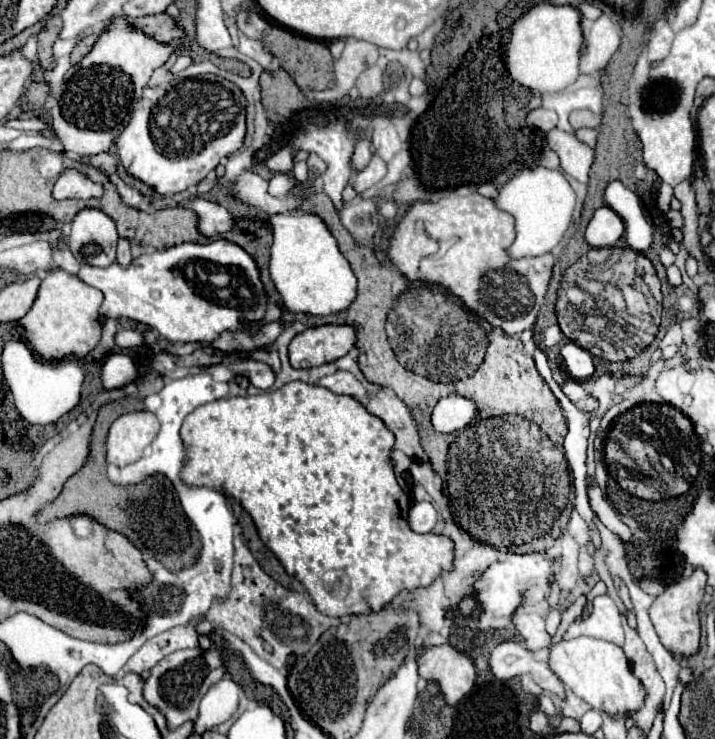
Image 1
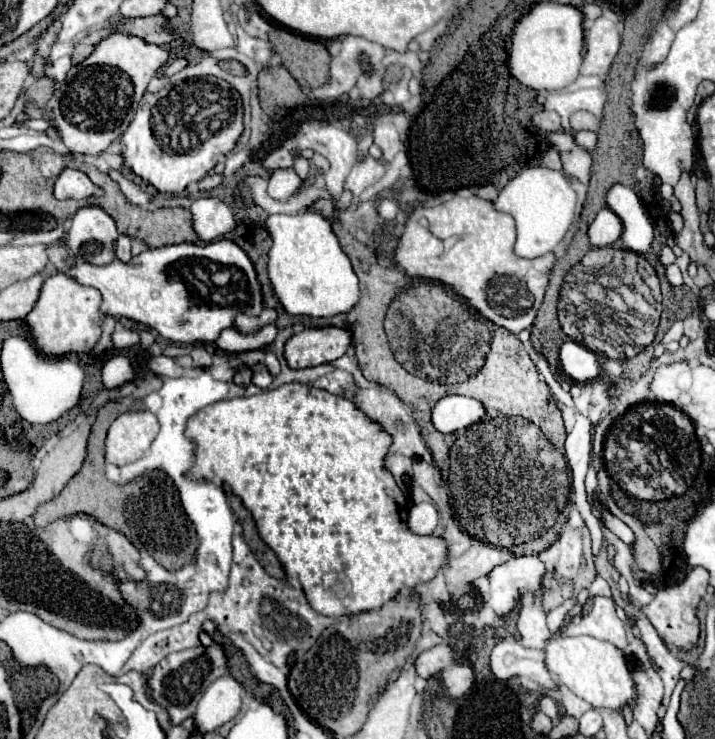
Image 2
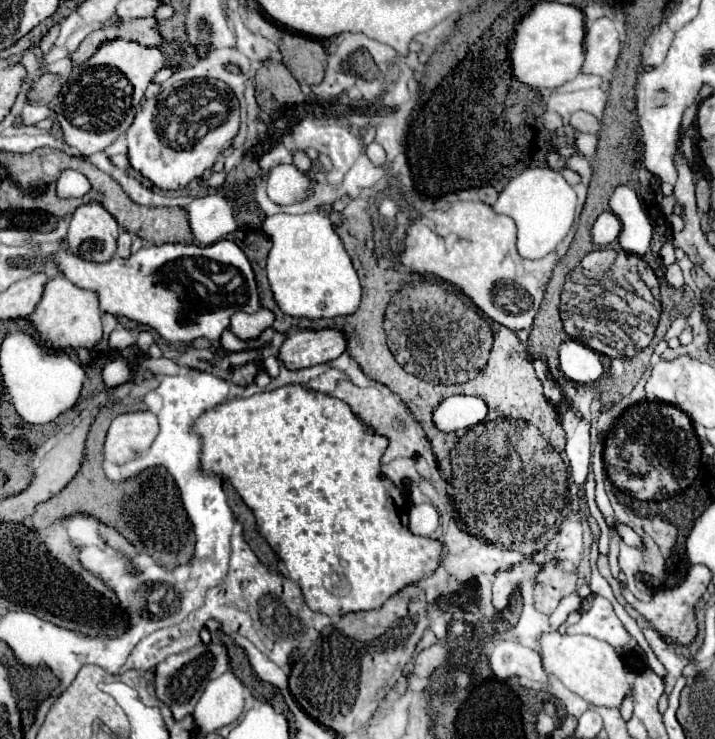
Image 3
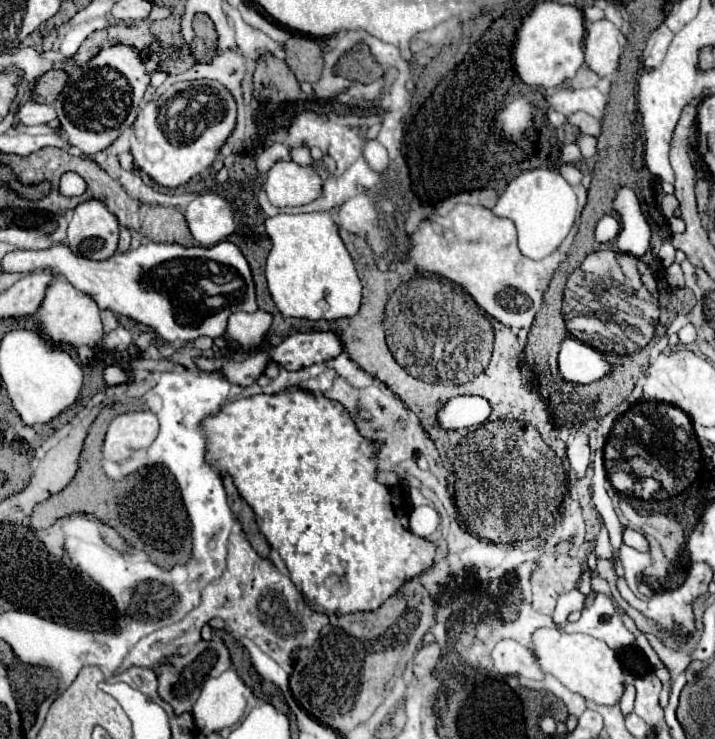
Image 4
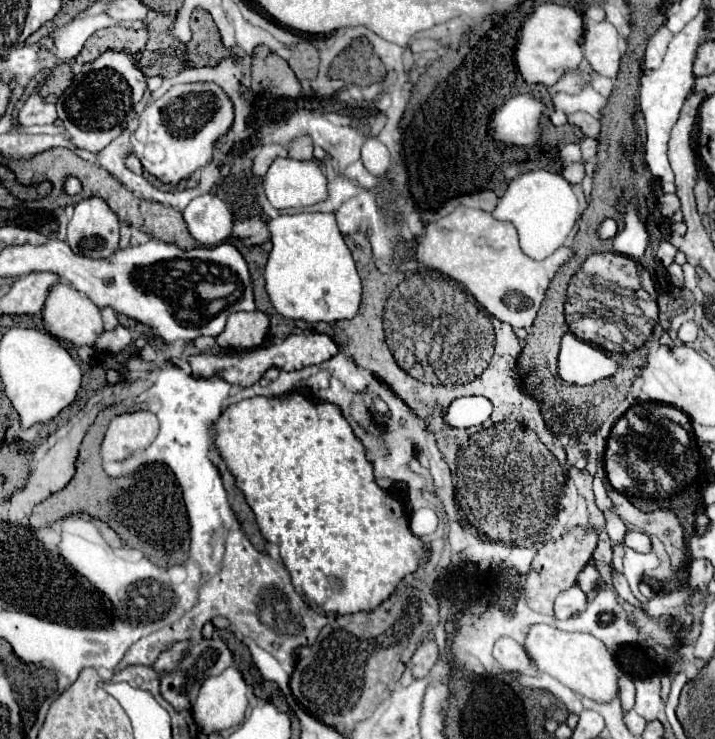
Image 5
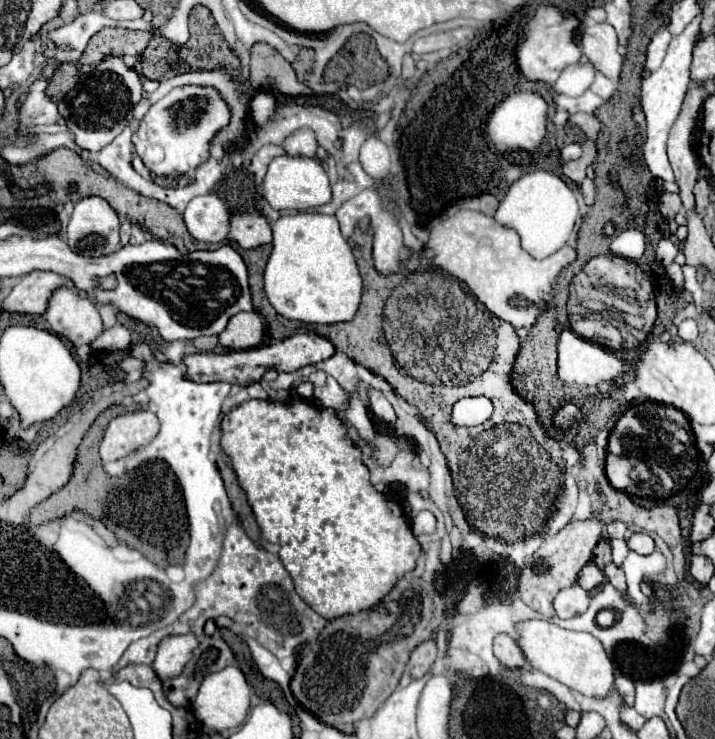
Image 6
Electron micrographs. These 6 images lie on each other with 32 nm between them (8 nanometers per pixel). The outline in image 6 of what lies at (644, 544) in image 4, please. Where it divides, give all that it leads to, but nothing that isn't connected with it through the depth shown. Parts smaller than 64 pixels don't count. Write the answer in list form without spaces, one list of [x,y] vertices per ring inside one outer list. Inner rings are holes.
[[[644,532],[632,534],[628,538],[628,546],[630,546],[630,550],[634,550],[634,552],[638,552],[642,556],[648,556],[648,554],[654,552],[654,540],[652,540],[650,534],[644,534]]]

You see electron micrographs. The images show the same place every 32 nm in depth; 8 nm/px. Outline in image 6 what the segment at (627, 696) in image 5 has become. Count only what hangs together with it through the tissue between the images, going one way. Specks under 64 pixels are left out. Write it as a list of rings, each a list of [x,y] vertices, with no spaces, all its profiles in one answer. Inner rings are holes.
[[[623,674],[615,677],[615,687],[620,693],[624,706],[633,706],[635,699],[634,681]]]

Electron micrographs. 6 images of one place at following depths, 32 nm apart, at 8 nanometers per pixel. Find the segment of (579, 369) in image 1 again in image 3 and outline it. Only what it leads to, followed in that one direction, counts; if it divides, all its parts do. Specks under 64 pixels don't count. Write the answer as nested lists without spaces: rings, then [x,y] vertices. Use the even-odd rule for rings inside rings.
[[[566,340],[560,346],[560,372],[576,384],[592,384],[604,374],[600,354],[578,340]]]

